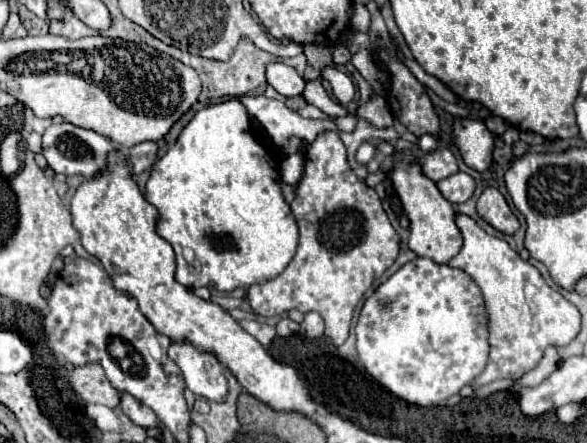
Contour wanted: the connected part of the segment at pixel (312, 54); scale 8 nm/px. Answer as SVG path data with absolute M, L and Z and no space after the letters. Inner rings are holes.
M305 45L305 47L303 47L303 53L305 53L305 57L307 57L305 81L317 79L323 65L333 65L331 51L333 51L333 47L323 47L323 45Z

